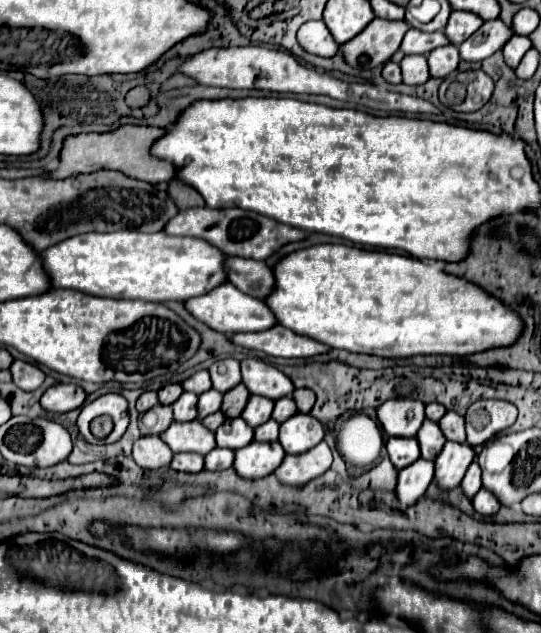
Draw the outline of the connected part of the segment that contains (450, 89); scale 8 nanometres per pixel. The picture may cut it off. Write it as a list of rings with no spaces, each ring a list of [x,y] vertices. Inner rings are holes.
[[[484,70],[454,72],[442,80],[438,98],[440,102],[456,112],[476,112],[492,96],[494,82]]]

